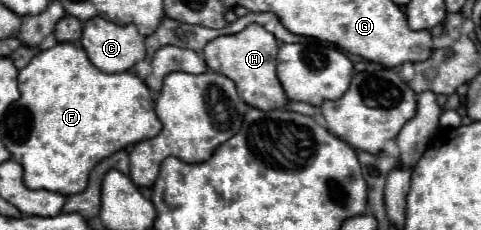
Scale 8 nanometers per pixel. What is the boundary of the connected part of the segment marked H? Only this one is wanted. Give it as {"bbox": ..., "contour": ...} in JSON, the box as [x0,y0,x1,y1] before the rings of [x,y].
{"bbox":[204,24,288,110],"contour":[[[250,24],[238,34],[220,36],[206,44],[204,48],[204,60],[210,70],[216,70],[218,74],[228,76],[236,82],[240,98],[252,108],[258,110],[274,110],[284,108],[288,104],[288,98],[284,94],[284,88],[276,76],[276,54],[278,54],[280,42],[274,34],[264,30],[260,24]]]}

